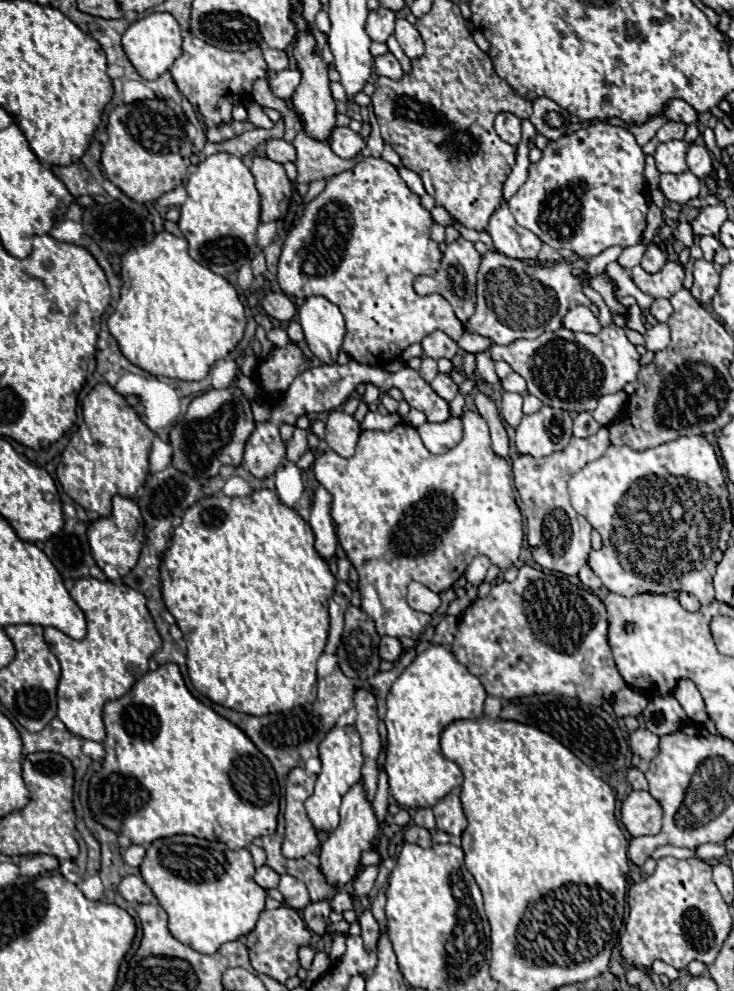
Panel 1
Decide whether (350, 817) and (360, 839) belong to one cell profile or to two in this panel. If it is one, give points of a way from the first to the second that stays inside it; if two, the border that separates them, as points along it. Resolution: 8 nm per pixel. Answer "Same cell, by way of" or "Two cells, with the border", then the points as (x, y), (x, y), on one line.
Same cell, by way of (357, 837)

